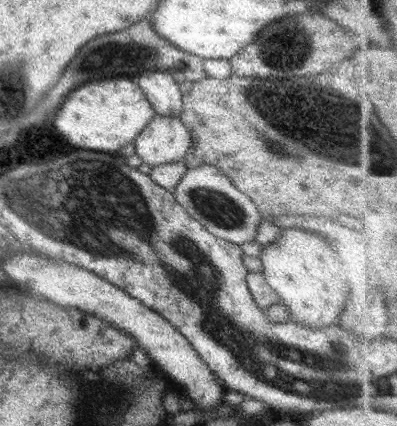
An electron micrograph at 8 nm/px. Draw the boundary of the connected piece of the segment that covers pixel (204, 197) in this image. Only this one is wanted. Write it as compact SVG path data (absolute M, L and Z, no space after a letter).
M201 165L188 168L180 183L172 191L175 200L187 211L187 215L200 222L212 235L217 238L238 244L255 239L258 222L264 219L254 202L231 184L230 178L224 175L215 165Z

